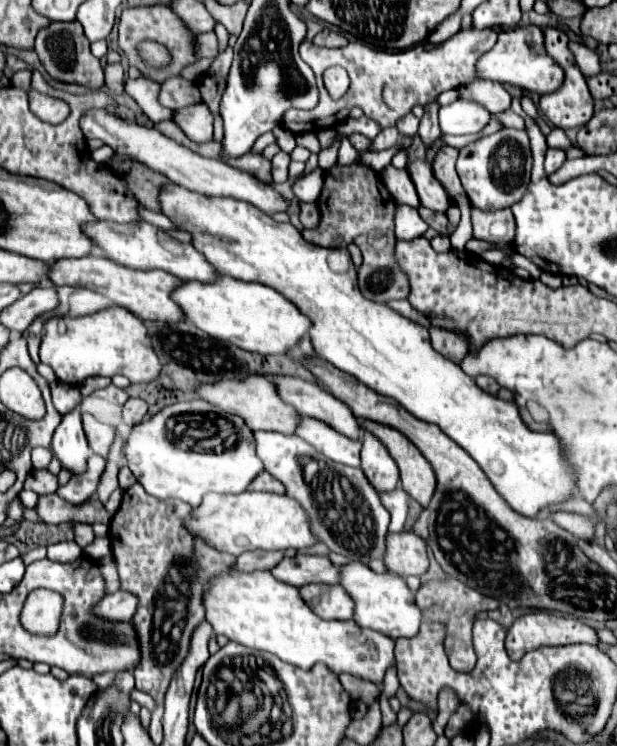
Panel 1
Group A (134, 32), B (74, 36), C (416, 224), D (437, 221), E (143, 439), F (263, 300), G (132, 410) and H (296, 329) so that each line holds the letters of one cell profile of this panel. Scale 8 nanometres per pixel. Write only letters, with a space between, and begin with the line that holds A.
A
B
C
D
E
F H
G

